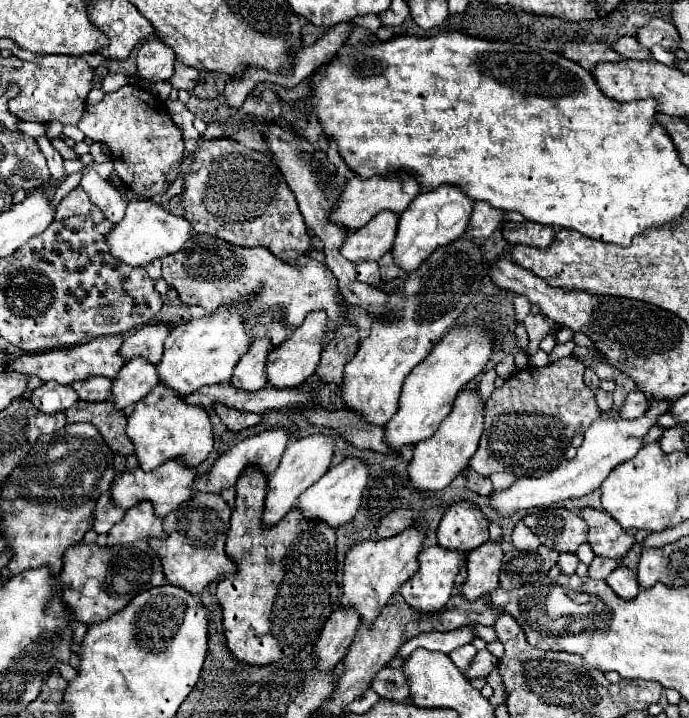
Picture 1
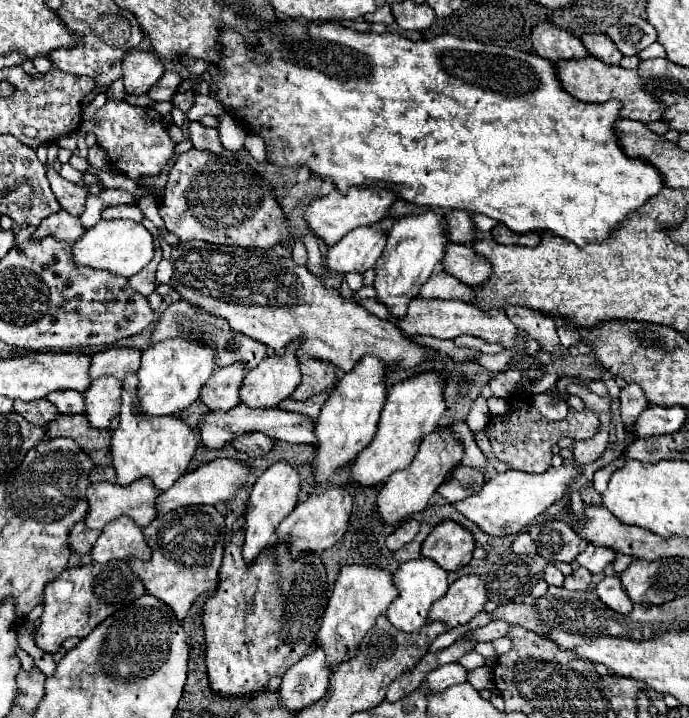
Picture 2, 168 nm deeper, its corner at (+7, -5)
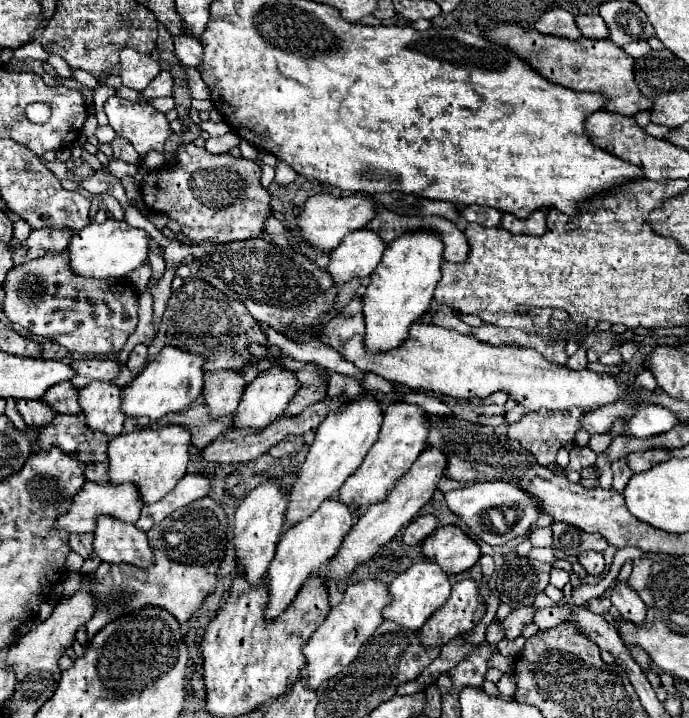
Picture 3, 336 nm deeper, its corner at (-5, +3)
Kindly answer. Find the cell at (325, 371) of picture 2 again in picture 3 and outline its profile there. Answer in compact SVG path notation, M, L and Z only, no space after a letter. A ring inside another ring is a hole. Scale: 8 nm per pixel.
M306 364L302 370L296 372L300 390L290 400L290 404L284 412L286 416L296 416L296 414L304 412L306 406L316 404L326 398L326 382L320 378L318 372L320 372L320 366L316 366L316 364Z

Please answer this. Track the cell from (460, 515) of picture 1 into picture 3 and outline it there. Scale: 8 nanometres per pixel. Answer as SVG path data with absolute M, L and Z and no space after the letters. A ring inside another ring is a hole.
M444 526L424 540L422 554L434 560L446 574L460 574L480 560L480 546L460 528Z

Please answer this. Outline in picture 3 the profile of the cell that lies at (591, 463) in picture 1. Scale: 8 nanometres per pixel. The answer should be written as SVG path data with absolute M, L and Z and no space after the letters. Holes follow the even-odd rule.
M476 482L452 492L444 494L446 506L452 514L456 514L482 542L490 546L506 544L508 540L514 540L522 536L540 516L538 502L522 492L518 484L512 482Z

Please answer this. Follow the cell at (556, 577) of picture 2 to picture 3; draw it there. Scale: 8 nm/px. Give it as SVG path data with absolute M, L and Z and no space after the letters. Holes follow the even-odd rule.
M554 568L554 570L550 572L550 584L556 586L558 590L562 590L568 582L570 582L570 574L568 574L566 570L556 570L556 568Z

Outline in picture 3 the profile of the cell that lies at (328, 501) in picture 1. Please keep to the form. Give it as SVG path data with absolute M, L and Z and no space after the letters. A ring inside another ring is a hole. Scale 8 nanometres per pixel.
M334 498L324 500L324 504L306 520L296 524L294 528L288 528L276 548L276 556L270 562L270 568L266 572L266 584L268 584L268 606L266 606L266 620L278 618L296 598L300 588L304 586L308 576L318 574L320 566L336 556L344 534L352 528L352 512L348 506L340 504Z

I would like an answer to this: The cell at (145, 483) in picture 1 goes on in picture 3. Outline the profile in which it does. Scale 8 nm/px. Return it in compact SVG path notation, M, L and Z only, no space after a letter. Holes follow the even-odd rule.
M86 482L84 488L78 492L78 496L72 498L72 504L70 504L68 512L56 518L56 528L68 530L70 534L94 532L96 516L100 516L100 514L106 514L106 516L112 516L112 518L118 518L118 520L134 524L138 520L138 516L140 516L140 510L142 510L142 504L140 504L140 496L138 496L136 486L132 486L132 484L114 486L114 484Z

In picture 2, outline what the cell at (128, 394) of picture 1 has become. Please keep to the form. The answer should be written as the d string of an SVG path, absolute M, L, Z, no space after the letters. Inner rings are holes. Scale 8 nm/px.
M104 376L92 382L86 394L86 414L94 428L110 428L110 422L120 410L120 380L116 376Z

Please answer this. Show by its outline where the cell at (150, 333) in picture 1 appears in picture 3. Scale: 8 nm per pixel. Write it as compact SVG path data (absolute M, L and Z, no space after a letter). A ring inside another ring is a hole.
M86 358L86 360L76 360L70 364L76 372L76 376L70 380L72 386L76 386L78 390L84 388L86 384L90 384L92 380L102 380L102 382L110 382L118 376L118 362L116 360L100 360L100 358Z

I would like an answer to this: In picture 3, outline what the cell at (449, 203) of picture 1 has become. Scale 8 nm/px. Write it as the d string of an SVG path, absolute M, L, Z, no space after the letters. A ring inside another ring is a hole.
M428 230L406 232L386 246L384 256L370 276L370 284L362 296L362 312L366 322L364 346L368 352L386 352L400 346L408 338L410 326L428 312L434 288L440 280L444 244L440 236Z

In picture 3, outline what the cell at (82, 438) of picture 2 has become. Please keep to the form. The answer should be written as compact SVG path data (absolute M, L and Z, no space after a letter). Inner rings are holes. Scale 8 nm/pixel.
M56 414L48 426L40 428L32 454L48 450L50 446L76 456L82 464L106 462L108 458L108 436L88 428L84 414Z

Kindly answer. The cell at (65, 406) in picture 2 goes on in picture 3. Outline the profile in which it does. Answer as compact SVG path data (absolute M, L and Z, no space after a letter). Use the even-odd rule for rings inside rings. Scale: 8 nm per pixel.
M68 382L54 384L52 388L48 388L48 392L44 392L42 400L60 414L78 414L80 412L78 390L72 388Z

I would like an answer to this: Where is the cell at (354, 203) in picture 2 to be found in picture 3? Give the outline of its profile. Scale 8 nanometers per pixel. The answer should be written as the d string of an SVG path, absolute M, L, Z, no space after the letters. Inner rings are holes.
M316 194L312 198L306 200L306 204L302 206L302 212L296 218L296 228L300 230L302 240L322 252L330 252L332 248L336 248L342 238L352 232L352 230L360 230L364 228L364 224L368 224L374 216L374 202L368 200L364 194L354 194L348 198L336 198L332 194Z

